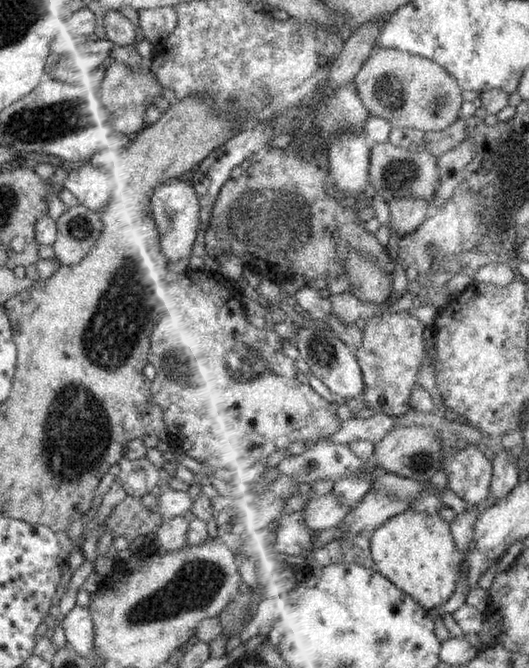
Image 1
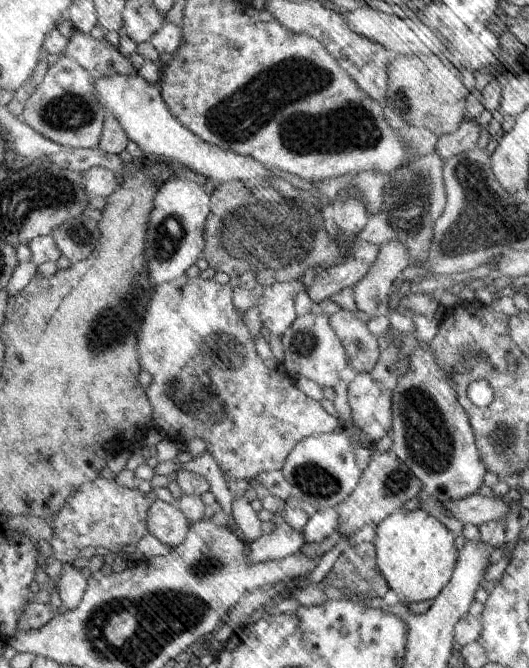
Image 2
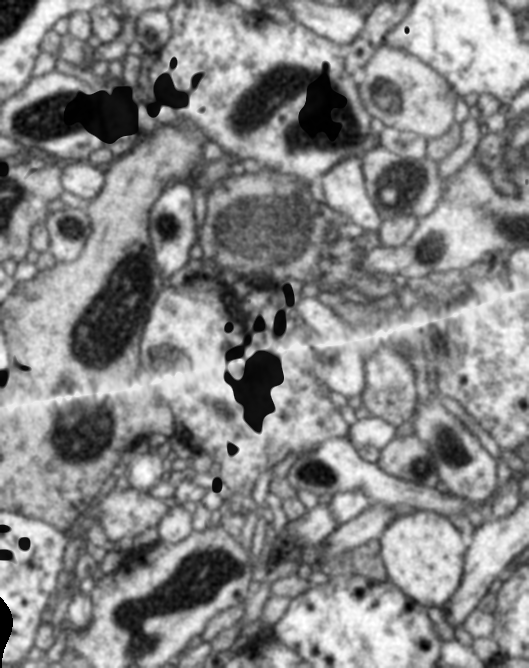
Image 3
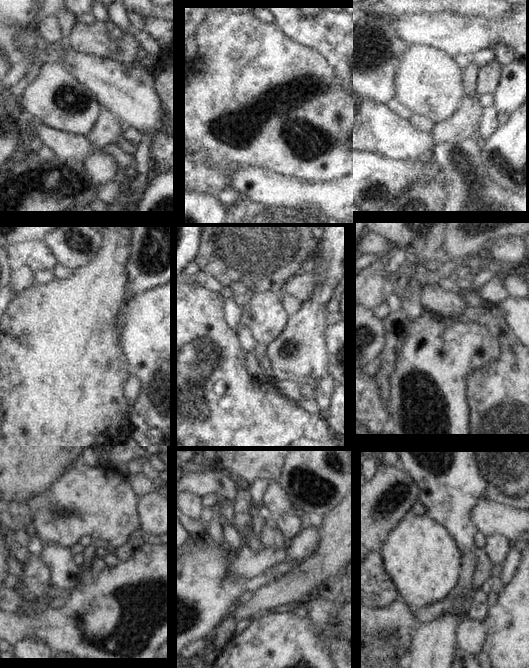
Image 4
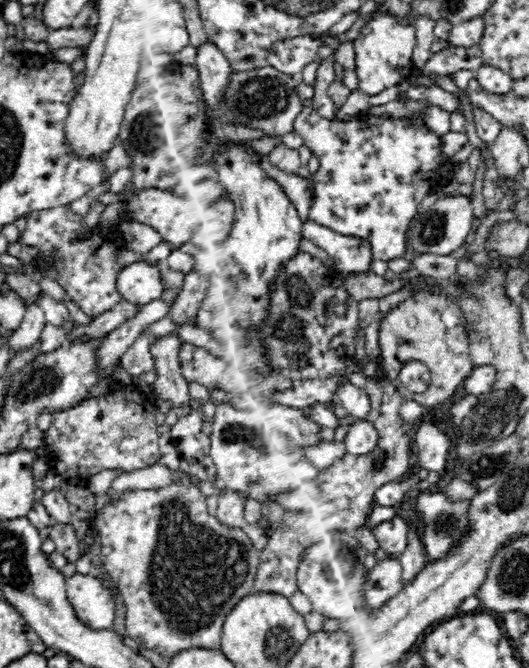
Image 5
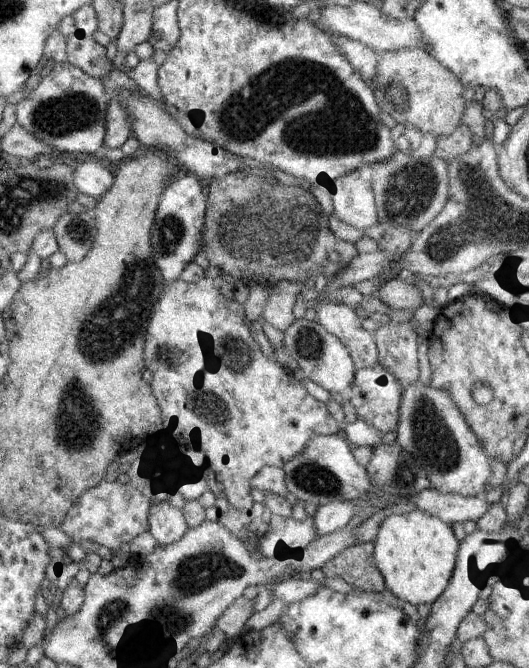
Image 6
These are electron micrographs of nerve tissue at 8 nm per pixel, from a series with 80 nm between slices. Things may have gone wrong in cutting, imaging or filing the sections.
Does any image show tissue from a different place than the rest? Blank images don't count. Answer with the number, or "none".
5

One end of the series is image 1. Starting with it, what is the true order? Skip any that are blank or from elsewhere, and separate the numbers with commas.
1, 3, 6, 2, 4

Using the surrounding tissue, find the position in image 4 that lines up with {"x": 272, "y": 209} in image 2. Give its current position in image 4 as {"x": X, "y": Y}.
{"x": 281, "y": 217}

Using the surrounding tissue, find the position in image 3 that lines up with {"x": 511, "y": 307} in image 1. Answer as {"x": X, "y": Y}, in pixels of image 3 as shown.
{"x": 519, "y": 307}

